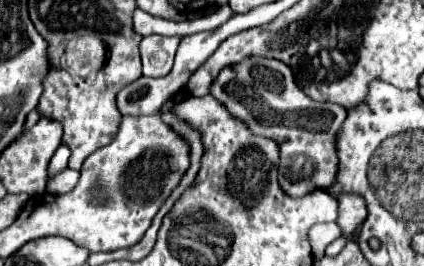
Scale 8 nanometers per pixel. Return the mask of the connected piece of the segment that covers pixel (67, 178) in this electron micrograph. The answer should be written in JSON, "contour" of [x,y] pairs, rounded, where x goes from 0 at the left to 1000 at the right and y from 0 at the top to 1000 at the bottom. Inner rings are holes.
{"contour":[[[153,632],[144,654],[134,654],[134,662],[111,692],[111,714],[116,714],[120,729],[158,729],[158,722],[167,722],[167,714],[182,699],[186,662],[191,662],[191,654],[186,654],[182,639]]]}

